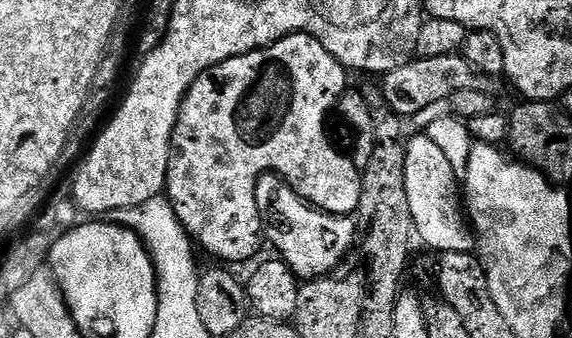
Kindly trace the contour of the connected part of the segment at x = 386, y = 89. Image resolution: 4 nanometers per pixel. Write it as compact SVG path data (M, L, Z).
M457 53L444 54L436 58L415 58L409 60L404 66L385 73L381 77L380 87L382 97L388 102L397 116L412 118L420 114L420 110L432 106L435 102L444 102L456 94L456 90L480 90L481 92L497 93L499 81L493 76L483 76L464 57Z

